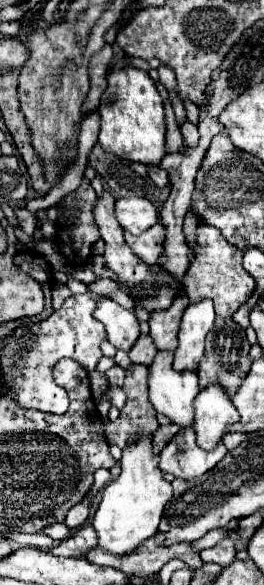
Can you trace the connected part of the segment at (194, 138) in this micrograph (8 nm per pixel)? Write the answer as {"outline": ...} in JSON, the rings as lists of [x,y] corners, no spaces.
{"outline":[[[185,121],[183,125],[181,125],[181,133],[183,133],[183,139],[185,139],[185,143],[187,145],[195,145],[197,147],[197,143],[199,143],[199,133],[197,133],[197,127],[195,125],[191,125],[189,121]]]}

